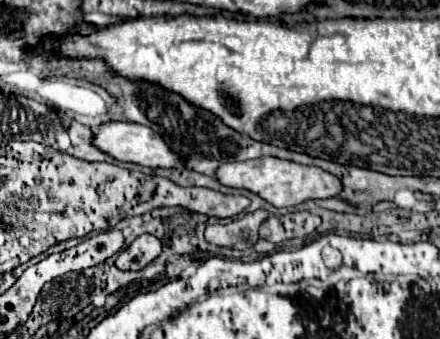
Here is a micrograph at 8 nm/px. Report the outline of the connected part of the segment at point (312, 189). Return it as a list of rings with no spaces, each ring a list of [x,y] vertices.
[[[256,158],[256,160],[246,160],[246,162],[220,164],[214,178],[222,186],[246,188],[276,208],[294,206],[312,198],[330,198],[340,192],[340,182],[336,182],[336,176],[316,166],[304,166],[304,164],[296,164],[296,162],[280,160],[280,158]]]

